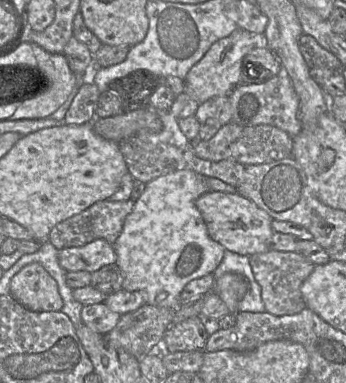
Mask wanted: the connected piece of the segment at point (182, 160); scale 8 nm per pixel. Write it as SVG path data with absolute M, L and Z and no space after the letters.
M170 110L156 112L163 123L160 132L143 129L119 142L119 148L124 156L128 172L134 179L146 184L171 172L192 170L203 176L217 178L235 188L244 182L245 165L232 159L213 162L197 157L193 149L194 144L183 134L179 128L178 120L171 114Z

